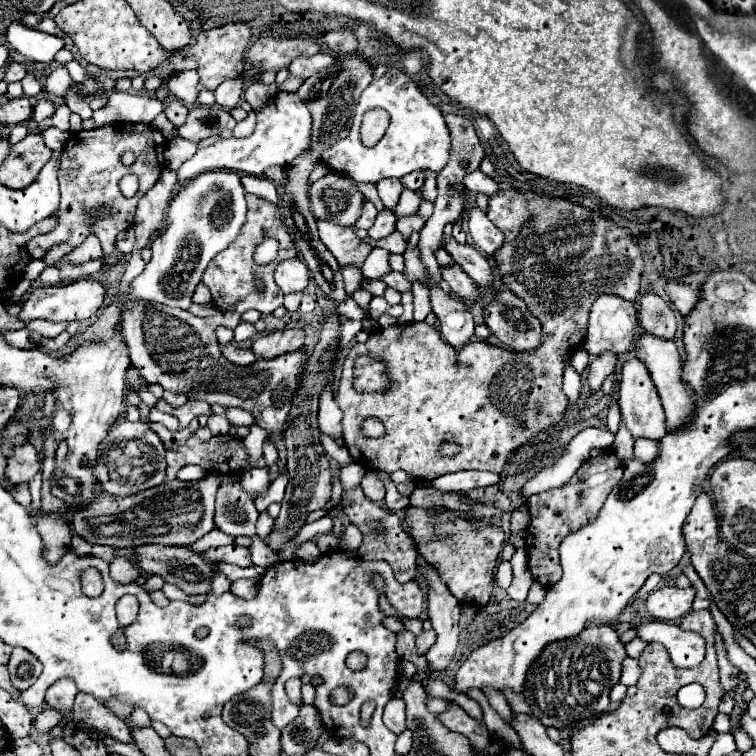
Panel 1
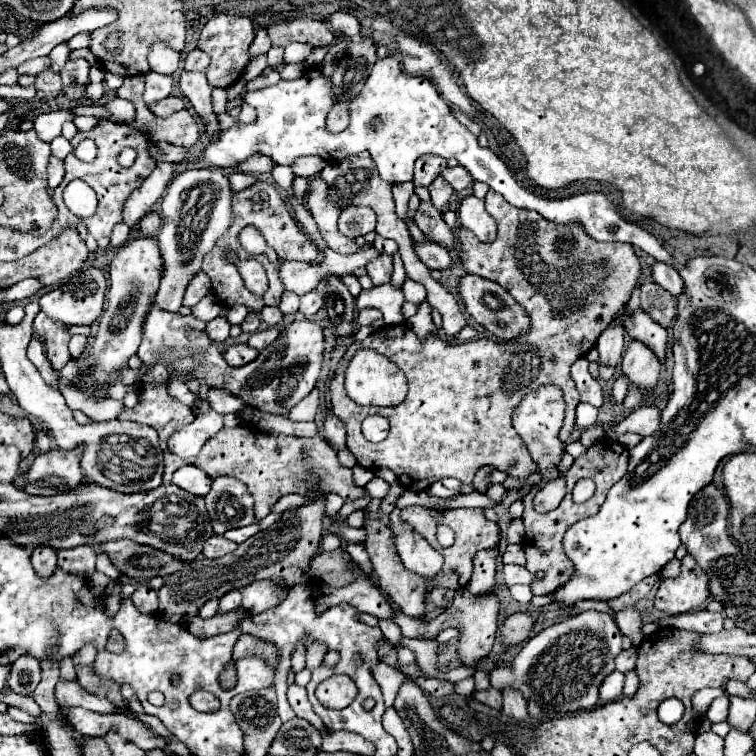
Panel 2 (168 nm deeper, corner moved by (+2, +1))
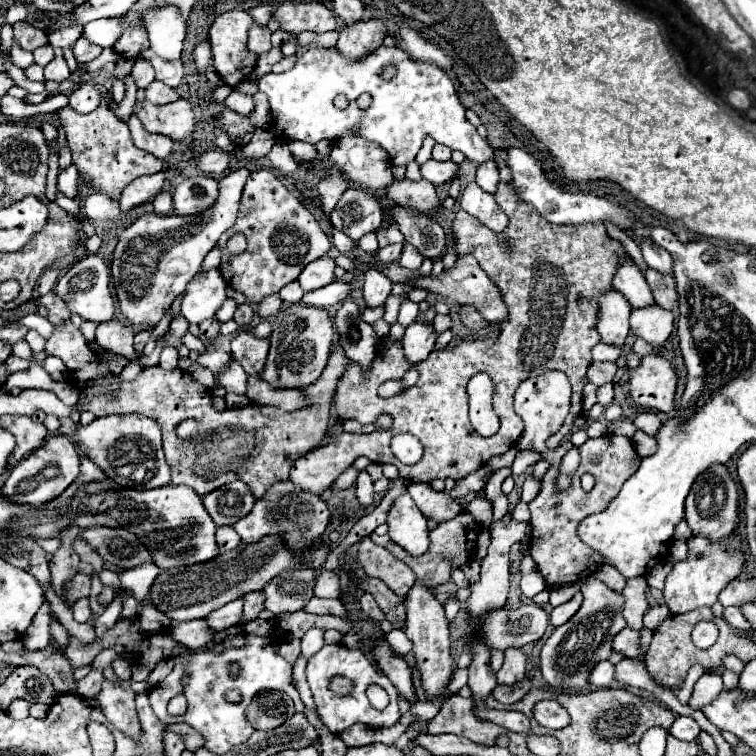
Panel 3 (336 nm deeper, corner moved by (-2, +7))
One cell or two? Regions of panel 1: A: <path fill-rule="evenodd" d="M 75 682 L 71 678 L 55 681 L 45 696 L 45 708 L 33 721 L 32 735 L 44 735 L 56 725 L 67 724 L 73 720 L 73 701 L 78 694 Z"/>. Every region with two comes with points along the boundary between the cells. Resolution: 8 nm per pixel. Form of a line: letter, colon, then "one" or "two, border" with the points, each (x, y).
A: two, border (46, 705), (57, 708), (62, 713), (61, 723)

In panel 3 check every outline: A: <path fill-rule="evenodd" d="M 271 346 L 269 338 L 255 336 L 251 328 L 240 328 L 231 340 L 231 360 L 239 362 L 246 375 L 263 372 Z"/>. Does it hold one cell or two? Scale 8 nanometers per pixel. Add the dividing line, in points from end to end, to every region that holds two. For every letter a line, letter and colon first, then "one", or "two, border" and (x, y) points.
A: one

